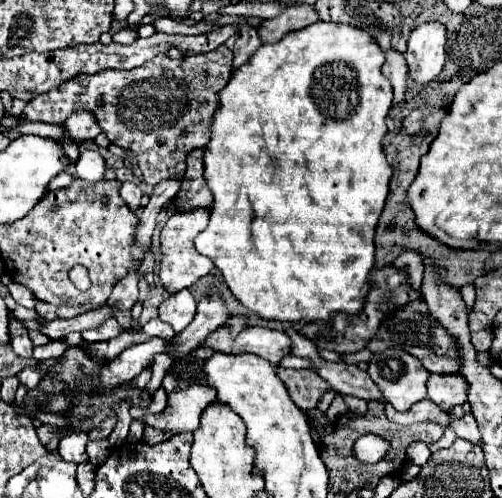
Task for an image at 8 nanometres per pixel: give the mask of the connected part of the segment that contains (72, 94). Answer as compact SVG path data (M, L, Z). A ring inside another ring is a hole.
M225 45L211 53L203 55L183 55L181 59L169 59L167 55L155 55L151 61L135 67L133 71L99 71L97 75L77 75L61 87L47 91L45 95L37 95L33 101L27 103L23 113L19 115L21 121L41 121L41 123L55 123L63 125L67 117L79 109L87 109L95 115L97 125L107 135L109 143L129 149L137 165L143 173L143 179L149 187L155 187L163 179L181 179L185 173L185 159L193 149L203 149L211 139L211 119L217 109L219 91L227 85L231 77L233 53Z

